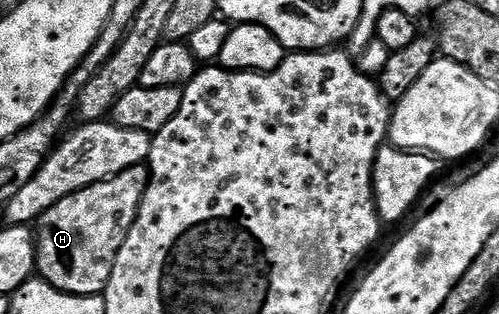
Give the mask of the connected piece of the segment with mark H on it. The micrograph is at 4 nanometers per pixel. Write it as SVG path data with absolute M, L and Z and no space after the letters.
M139 165L127 168L127 172L119 172L119 176L111 176L99 184L91 184L91 188L63 196L63 200L47 208L35 223L36 273L64 294L79 294L83 298L104 295L111 280L111 268L115 268L115 256L119 256L119 248L123 248L123 240L127 240L127 232L131 232L131 224L135 224L139 204L148 187L149 171L144 165Z

